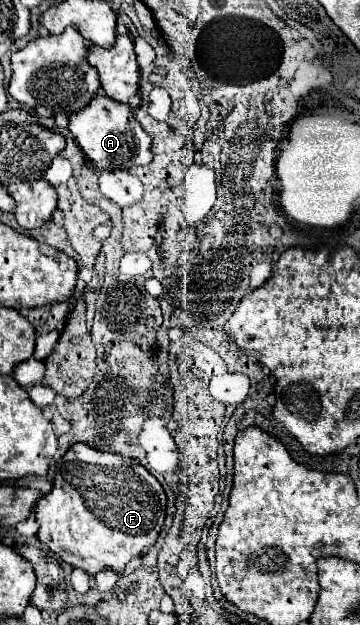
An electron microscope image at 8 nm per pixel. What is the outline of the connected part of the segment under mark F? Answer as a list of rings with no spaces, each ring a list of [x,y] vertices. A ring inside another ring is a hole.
[[[77,442],[65,452],[63,458],[57,460],[53,488],[49,494],[41,496],[35,506],[35,516],[39,522],[37,538],[47,544],[55,554],[59,554],[63,562],[75,568],[83,568],[91,576],[95,576],[103,568],[123,572],[125,564],[133,556],[143,554],[145,546],[155,544],[159,530],[165,522],[165,506],[165,490],[161,488],[159,480],[139,464],[139,460],[93,450],[91,446]]]

